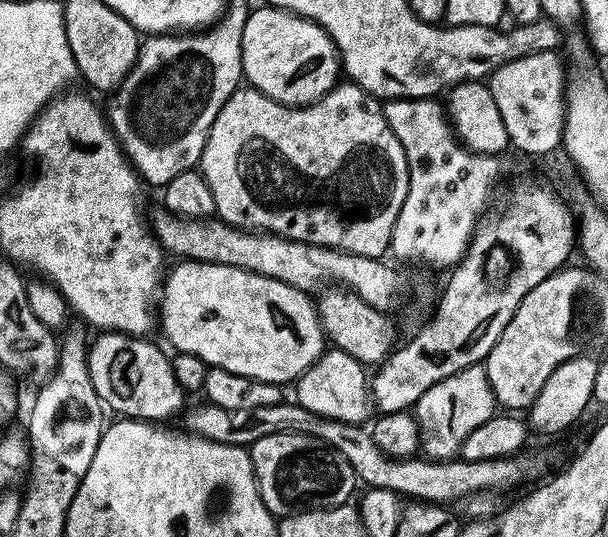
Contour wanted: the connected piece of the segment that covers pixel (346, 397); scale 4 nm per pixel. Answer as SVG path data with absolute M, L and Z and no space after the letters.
M332 347L321 353L317 361L296 378L294 388L296 404L306 407L306 411L314 411L314 415L359 426L363 426L373 416L369 374L358 359L346 355L346 351L341 349Z

